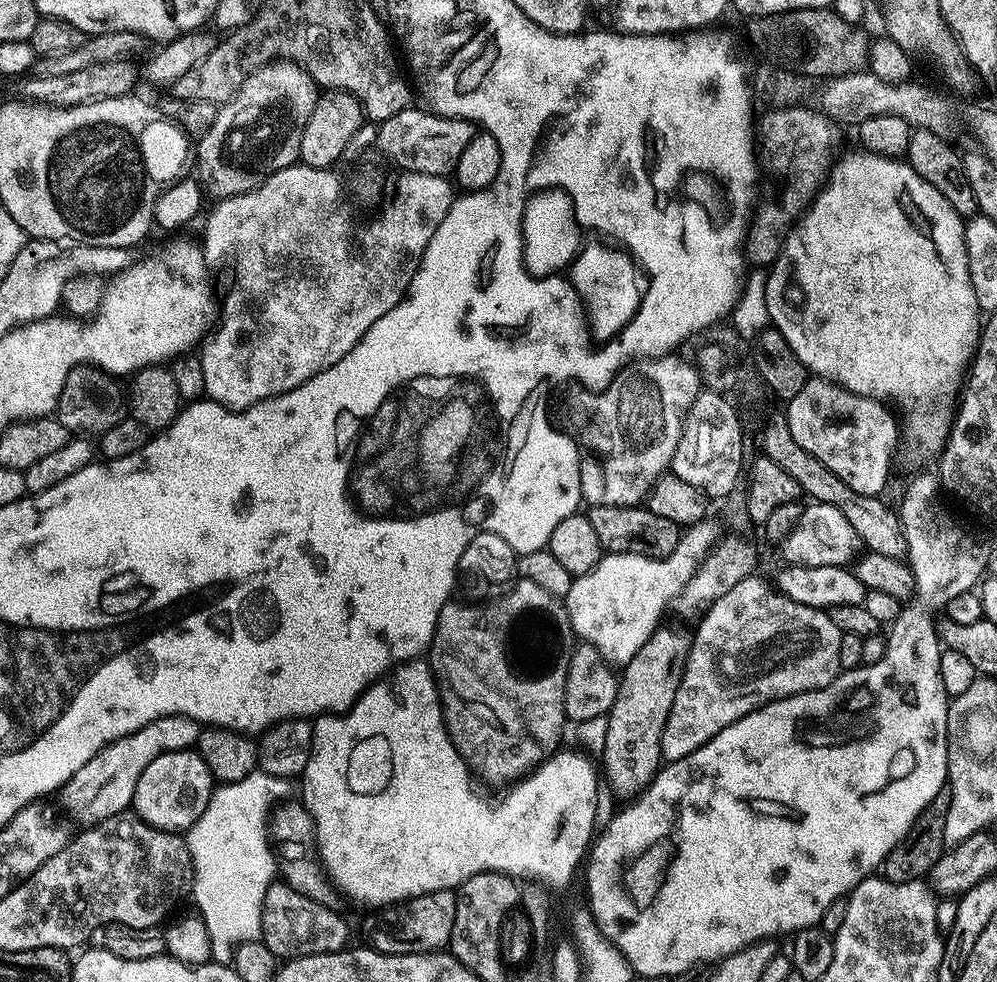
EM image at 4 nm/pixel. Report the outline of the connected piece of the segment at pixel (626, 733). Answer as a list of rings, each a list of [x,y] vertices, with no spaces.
[[[661,626],[654,634],[630,658],[630,662],[623,665],[619,673],[620,689],[614,698],[614,706],[608,712],[608,725],[606,726],[606,746],[602,753],[604,768],[602,764],[603,779],[612,787],[613,797],[633,797],[641,790],[647,789],[656,773],[662,767],[660,747],[662,746],[662,730],[666,726],[666,718],[670,718],[670,706],[674,706],[674,694],[678,694],[678,682],[682,682],[684,663],[692,649],[693,633],[684,628],[667,628]]]

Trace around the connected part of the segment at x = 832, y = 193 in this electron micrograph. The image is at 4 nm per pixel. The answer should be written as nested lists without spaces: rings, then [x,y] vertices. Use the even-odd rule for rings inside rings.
[[[867,150],[859,151],[846,153],[840,161],[837,159],[831,165],[826,183],[816,193],[803,215],[788,229],[779,256],[766,272],[766,310],[771,327],[779,330],[782,338],[786,338],[790,350],[798,354],[813,377],[831,380],[833,384],[854,394],[881,402],[900,400],[903,396],[908,400],[920,400],[923,396],[934,395],[939,388],[946,387],[960,371],[965,371],[978,340],[981,310],[969,280],[964,242],[965,221],[954,210],[954,206],[942,198],[939,190],[922,179],[903,159],[880,156],[877,152]]]

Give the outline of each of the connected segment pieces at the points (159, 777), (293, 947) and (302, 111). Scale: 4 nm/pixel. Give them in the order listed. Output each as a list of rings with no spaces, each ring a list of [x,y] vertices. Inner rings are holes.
[[[199,751],[167,752],[154,758],[154,762],[150,762],[146,770],[142,770],[142,778],[138,778],[136,783],[131,807],[135,815],[150,826],[160,828],[164,832],[184,834],[194,826],[194,822],[198,822],[210,802],[213,791],[212,775]]]
[[[274,882],[266,890],[266,898],[262,902],[262,926],[260,927],[264,944],[281,961],[296,960],[299,956],[313,956],[323,952],[341,952],[349,943],[348,924],[340,917],[341,913],[334,908],[327,908],[310,898],[306,894],[298,894],[288,884]]]
[[[273,62],[260,68],[242,82],[236,95],[226,104],[219,105],[214,126],[210,126],[207,134],[199,137],[194,148],[194,164],[200,171],[198,183],[205,193],[216,196],[217,201],[225,200],[238,194],[246,194],[259,188],[260,183],[270,174],[282,170],[286,166],[297,163],[302,142],[302,130],[314,114],[314,106],[318,99],[318,86],[298,64],[291,62]]]

